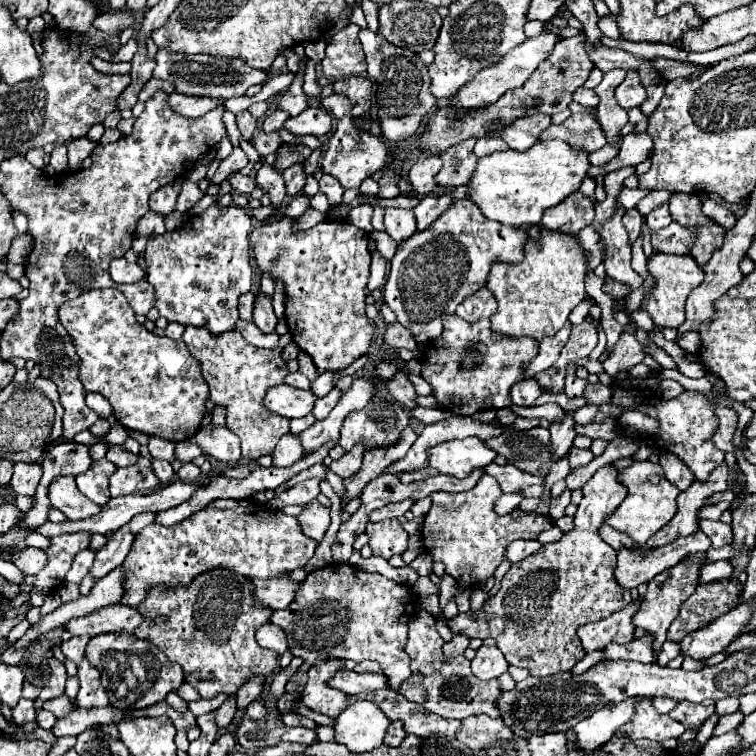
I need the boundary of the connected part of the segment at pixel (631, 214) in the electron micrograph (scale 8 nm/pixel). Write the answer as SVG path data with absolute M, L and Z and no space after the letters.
M636 209L626 211L624 215L624 225L628 225L628 235L630 235L630 243L634 243L638 239L640 233L640 225L642 225L642 215Z

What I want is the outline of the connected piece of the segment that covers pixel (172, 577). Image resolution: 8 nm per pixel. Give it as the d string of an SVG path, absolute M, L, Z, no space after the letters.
M250 503L248 507L216 509L206 507L178 525L144 527L122 563L124 595L120 605L138 607L154 587L188 587L198 575L212 569L230 569L236 575L274 579L304 567L314 555L316 541L302 535L296 517Z

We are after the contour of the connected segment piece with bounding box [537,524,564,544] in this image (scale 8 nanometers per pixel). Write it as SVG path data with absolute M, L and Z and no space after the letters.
M554 524L550 529L540 533L537 539L542 544L549 544L560 540L563 534L564 533L560 530L560 528Z

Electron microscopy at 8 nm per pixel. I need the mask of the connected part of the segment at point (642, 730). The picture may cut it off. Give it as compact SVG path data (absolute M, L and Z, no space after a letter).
M642 699L634 707L632 719L614 731L616 737L628 739L650 739L664 741L672 737L680 737L686 731L682 723L670 719L670 715L660 715L650 699Z

